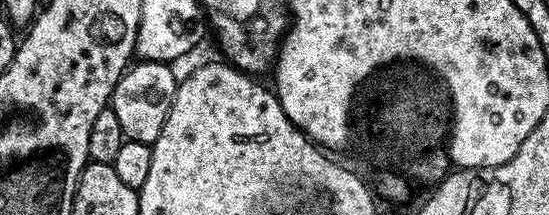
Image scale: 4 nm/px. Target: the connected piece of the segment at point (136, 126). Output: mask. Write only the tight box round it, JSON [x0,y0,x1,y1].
[110,61,178,145]

